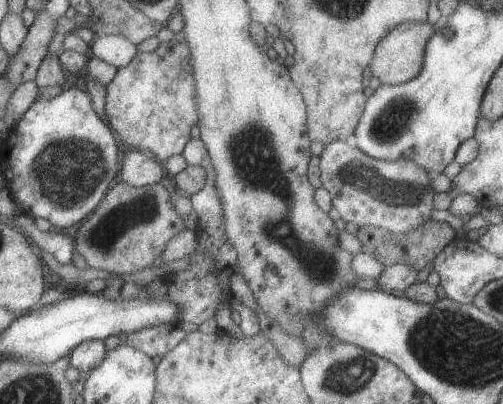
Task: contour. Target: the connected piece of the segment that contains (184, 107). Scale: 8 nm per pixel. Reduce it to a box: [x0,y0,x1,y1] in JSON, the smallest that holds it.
[108,36,201,164]

